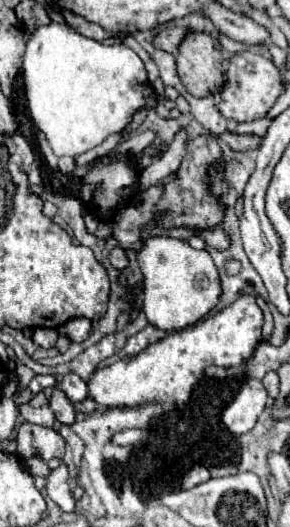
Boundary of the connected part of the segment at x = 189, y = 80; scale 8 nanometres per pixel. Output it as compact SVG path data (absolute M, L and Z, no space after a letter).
M189 32L179 44L177 72L187 92L197 98L221 88L223 58L219 40L205 32Z

